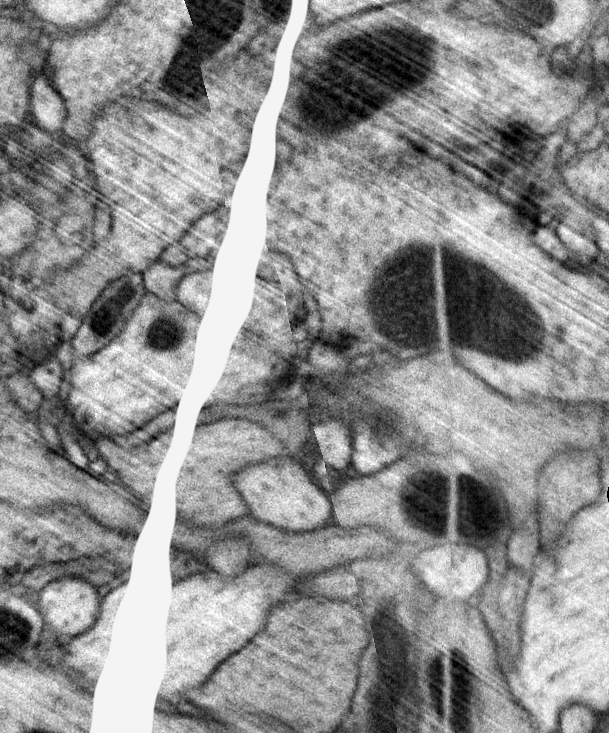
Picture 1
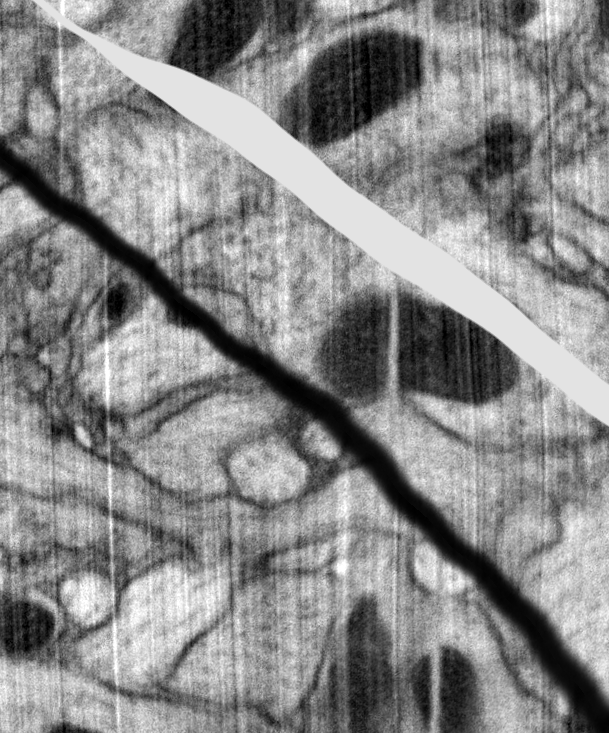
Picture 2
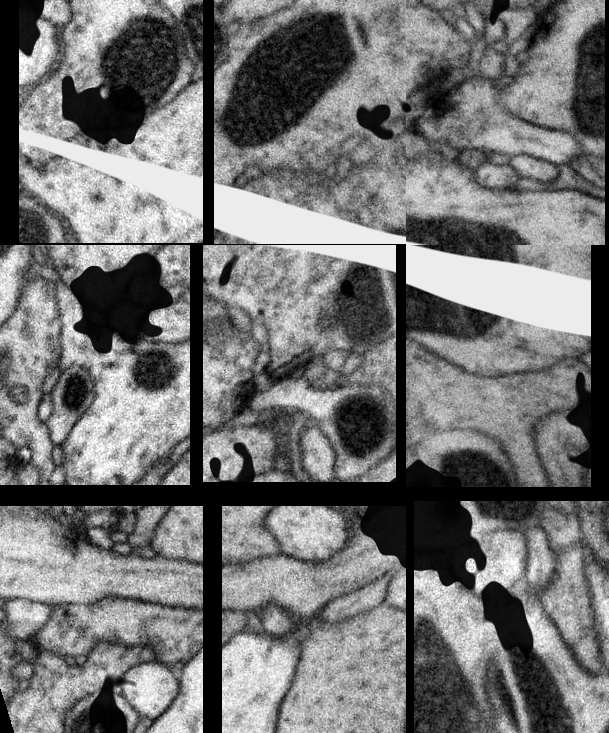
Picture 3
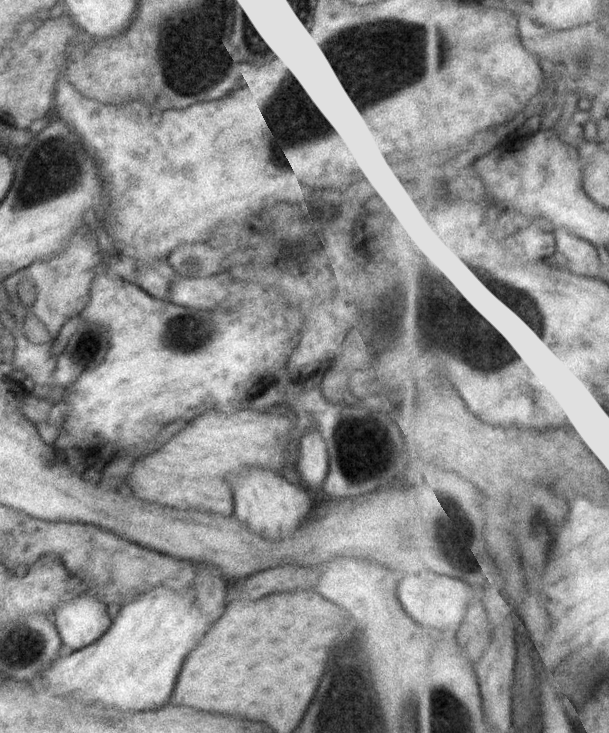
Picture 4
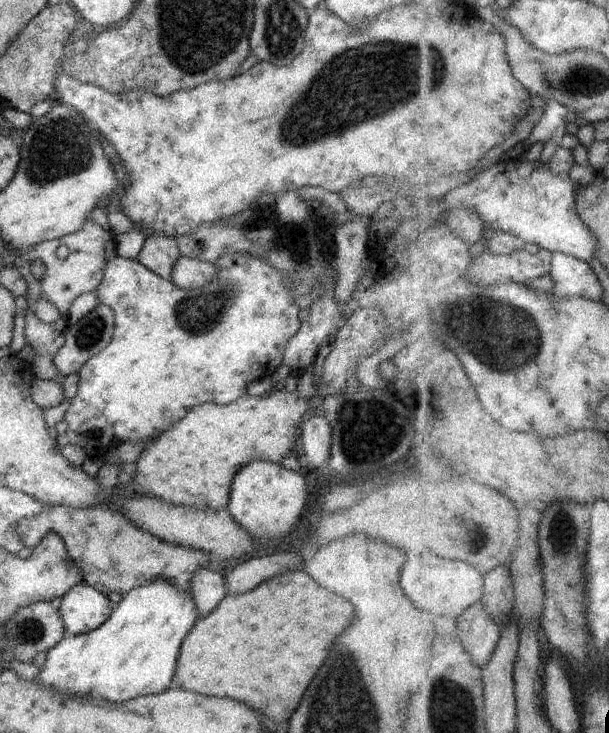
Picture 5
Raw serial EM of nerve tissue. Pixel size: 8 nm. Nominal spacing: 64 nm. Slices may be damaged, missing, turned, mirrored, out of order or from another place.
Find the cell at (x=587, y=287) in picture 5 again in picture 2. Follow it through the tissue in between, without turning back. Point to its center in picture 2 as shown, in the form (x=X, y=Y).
(x=572, y=254)

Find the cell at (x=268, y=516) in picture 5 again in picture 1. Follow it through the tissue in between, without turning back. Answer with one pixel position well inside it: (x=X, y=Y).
(x=280, y=494)

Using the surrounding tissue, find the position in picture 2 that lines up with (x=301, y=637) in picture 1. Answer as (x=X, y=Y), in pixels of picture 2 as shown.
(x=269, y=614)

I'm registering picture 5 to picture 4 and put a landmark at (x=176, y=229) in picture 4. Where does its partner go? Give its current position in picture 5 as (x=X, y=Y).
(x=183, y=209)

